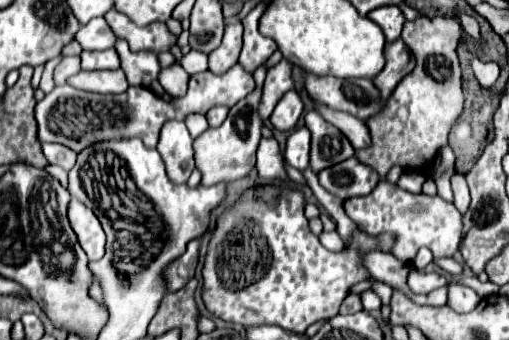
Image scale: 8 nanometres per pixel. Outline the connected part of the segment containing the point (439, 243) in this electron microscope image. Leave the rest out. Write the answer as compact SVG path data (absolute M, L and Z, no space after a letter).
M388 181L378 183L378 187L364 195L344 201L346 215L360 225L368 235L378 233L394 233L398 237L394 257L410 263L420 247L428 247L434 257L452 257L458 251L458 245L462 241L462 213L444 199L430 197L430 195L412 195L400 189L398 185L392 185Z

